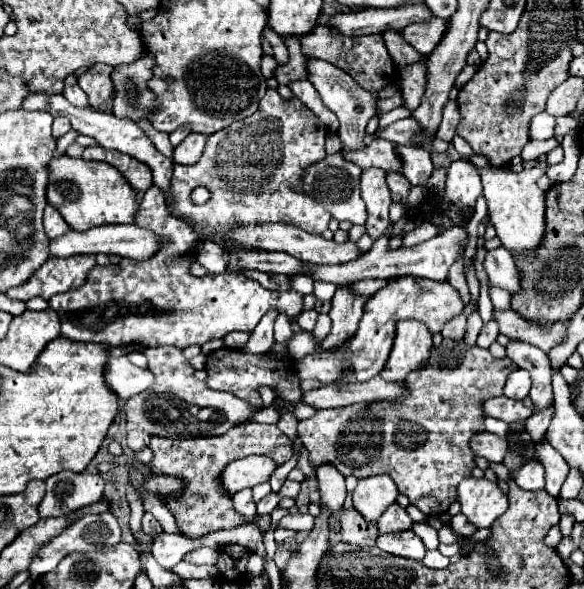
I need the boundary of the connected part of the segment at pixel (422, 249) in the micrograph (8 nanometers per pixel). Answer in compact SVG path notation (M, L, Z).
M451 227L445 233L441 233L425 243L419 243L415 247L399 247L395 251L389 251L388 233L385 231L381 239L377 239L377 243L373 243L373 247L363 257L343 263L343 265L333 265L333 267L311 265L313 267L311 277L329 281L335 285L349 283L353 279L391 279L391 277L399 277L399 275L413 275L413 277L427 277L427 279L443 281L443 279L447 279L449 267L457 261L457 257L461 257L467 241L469 241L469 233L465 229Z

